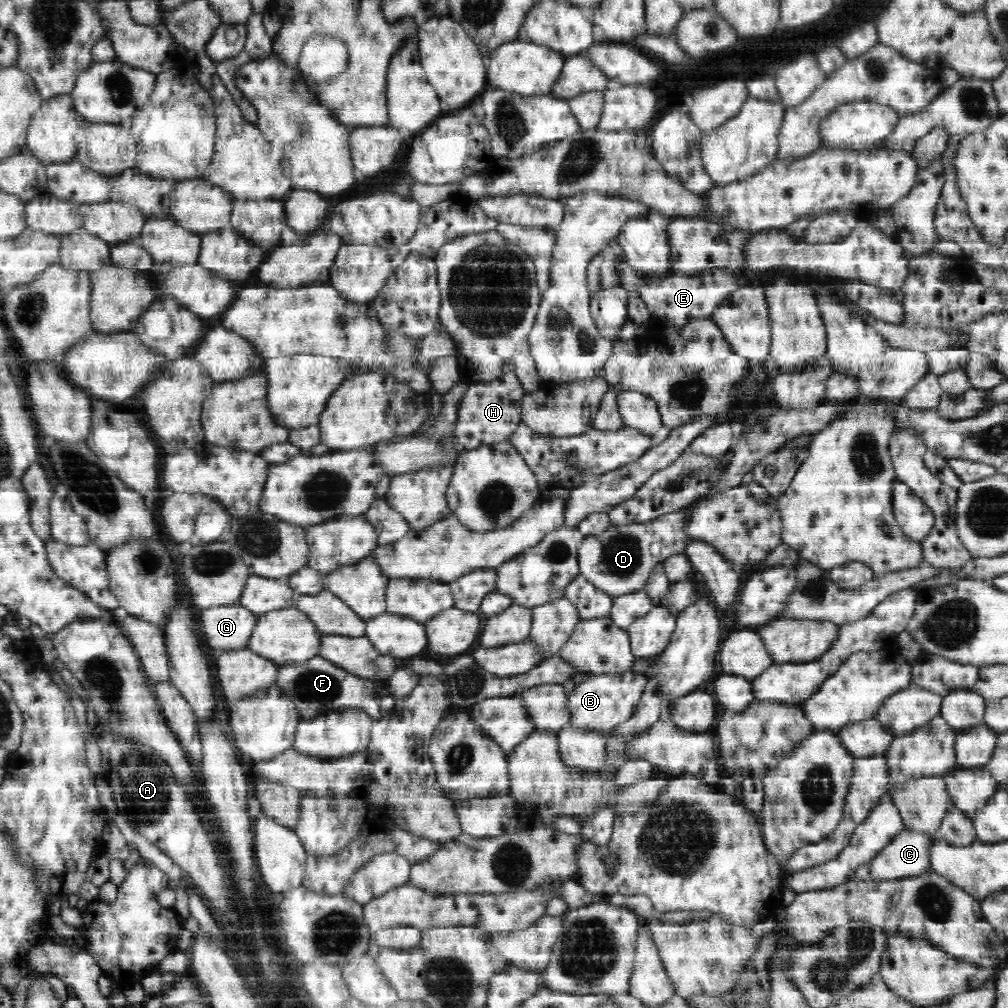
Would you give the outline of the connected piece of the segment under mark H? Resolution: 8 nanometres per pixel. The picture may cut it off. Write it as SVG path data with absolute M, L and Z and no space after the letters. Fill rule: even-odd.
M505 364L500 379L491 382L472 383L461 398L458 416L454 423L453 435L461 443L461 448L474 450L479 446L506 442L514 434L514 430L521 423L522 409L519 404L524 398L525 390L518 381L512 364Z

